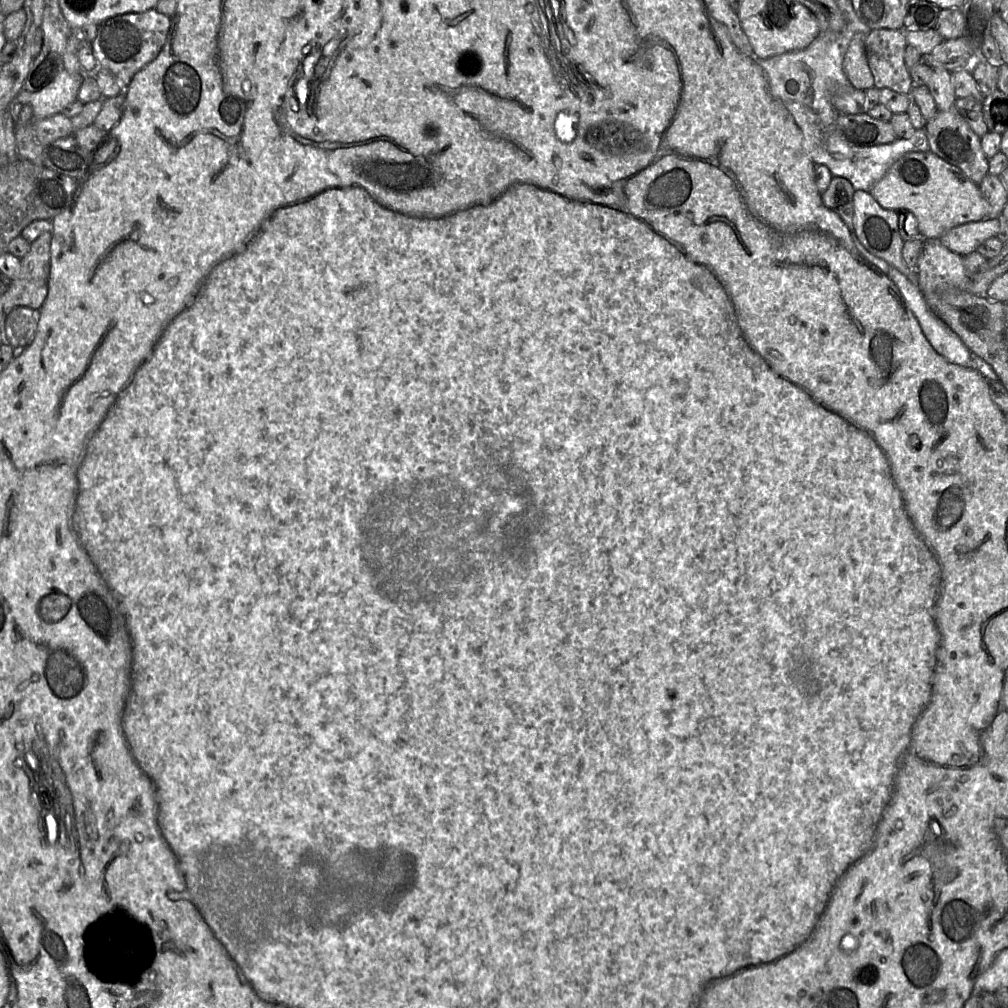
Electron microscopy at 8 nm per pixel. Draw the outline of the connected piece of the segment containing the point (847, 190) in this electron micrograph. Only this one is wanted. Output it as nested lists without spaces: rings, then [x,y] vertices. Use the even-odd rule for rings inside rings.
[[[832,177],[826,191],[821,193],[824,206],[839,215],[851,232],[854,227],[854,193],[852,184],[842,177]]]

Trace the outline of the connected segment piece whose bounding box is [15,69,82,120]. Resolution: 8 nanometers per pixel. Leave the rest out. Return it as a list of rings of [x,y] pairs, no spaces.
[[[62,69],[45,88],[38,92],[21,90],[15,101],[21,106],[32,107],[33,120],[45,119],[61,113],[64,108],[77,100],[81,84],[81,81]]]

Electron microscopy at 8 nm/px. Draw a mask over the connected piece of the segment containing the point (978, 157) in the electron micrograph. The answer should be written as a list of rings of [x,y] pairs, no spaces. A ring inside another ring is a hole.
[[[952,108],[948,111],[938,110],[935,116],[927,121],[925,132],[928,138],[929,151],[948,164],[960,169],[976,185],[988,174],[988,160],[981,148],[981,142],[964,118]]]

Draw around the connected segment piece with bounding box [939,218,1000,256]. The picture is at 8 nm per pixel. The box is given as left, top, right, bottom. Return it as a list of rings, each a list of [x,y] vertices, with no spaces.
[[[986,218],[965,223],[948,230],[939,239],[950,251],[966,256],[976,251],[985,240],[997,236],[1000,229],[998,218]]]

